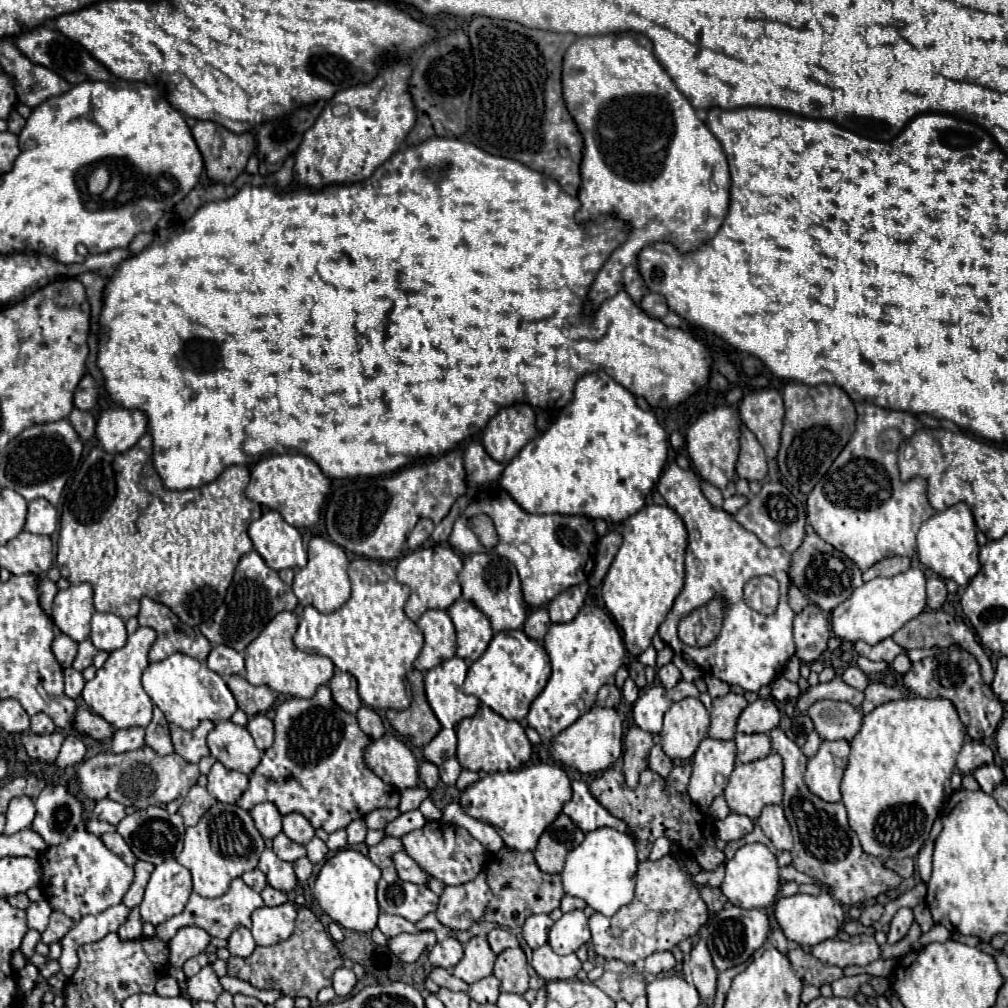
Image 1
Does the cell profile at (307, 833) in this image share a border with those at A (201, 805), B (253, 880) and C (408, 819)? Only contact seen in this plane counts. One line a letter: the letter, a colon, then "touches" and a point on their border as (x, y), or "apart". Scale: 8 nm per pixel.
A: apart
B: apart
C: apart

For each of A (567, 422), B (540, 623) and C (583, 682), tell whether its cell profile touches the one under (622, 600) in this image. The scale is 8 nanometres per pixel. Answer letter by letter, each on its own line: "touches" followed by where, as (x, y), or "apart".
A: touches (633, 513)
B: apart
C: touches (619, 630)

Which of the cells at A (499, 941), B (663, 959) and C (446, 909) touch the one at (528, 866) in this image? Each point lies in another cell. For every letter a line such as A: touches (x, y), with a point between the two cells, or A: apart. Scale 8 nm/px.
A: touches (505, 928)
B: apart
C: touches (491, 892)

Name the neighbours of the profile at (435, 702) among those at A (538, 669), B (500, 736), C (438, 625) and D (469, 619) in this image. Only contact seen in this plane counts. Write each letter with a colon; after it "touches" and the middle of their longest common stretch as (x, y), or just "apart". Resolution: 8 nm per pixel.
A: touches (462, 688)
B: touches (468, 717)
C: touches (439, 663)
D: touches (462, 658)

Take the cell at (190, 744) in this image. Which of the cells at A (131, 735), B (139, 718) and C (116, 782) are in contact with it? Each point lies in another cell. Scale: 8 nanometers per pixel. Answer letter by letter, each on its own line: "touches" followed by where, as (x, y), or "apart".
A: apart
B: apart
C: touches (184, 758)

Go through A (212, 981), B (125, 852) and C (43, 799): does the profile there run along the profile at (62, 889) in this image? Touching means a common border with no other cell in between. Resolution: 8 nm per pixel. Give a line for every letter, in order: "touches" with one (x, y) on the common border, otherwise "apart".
A: apart
B: touches (114, 853)
C: touches (67, 839)

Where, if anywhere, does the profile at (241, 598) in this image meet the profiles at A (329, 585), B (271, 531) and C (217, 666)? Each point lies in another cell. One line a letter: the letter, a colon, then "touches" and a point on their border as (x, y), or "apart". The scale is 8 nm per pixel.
A: touches (295, 596)
B: touches (264, 560)
C: touches (228, 647)

